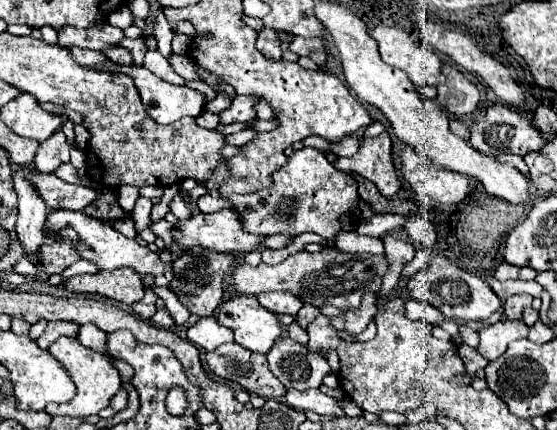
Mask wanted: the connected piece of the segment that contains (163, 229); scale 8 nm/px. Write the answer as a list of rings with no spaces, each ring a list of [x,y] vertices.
[[[158,220],[158,222],[152,222],[150,224],[150,230],[156,234],[156,236],[160,236],[168,246],[172,244],[172,236],[170,236],[170,222],[166,222],[166,220]]]

